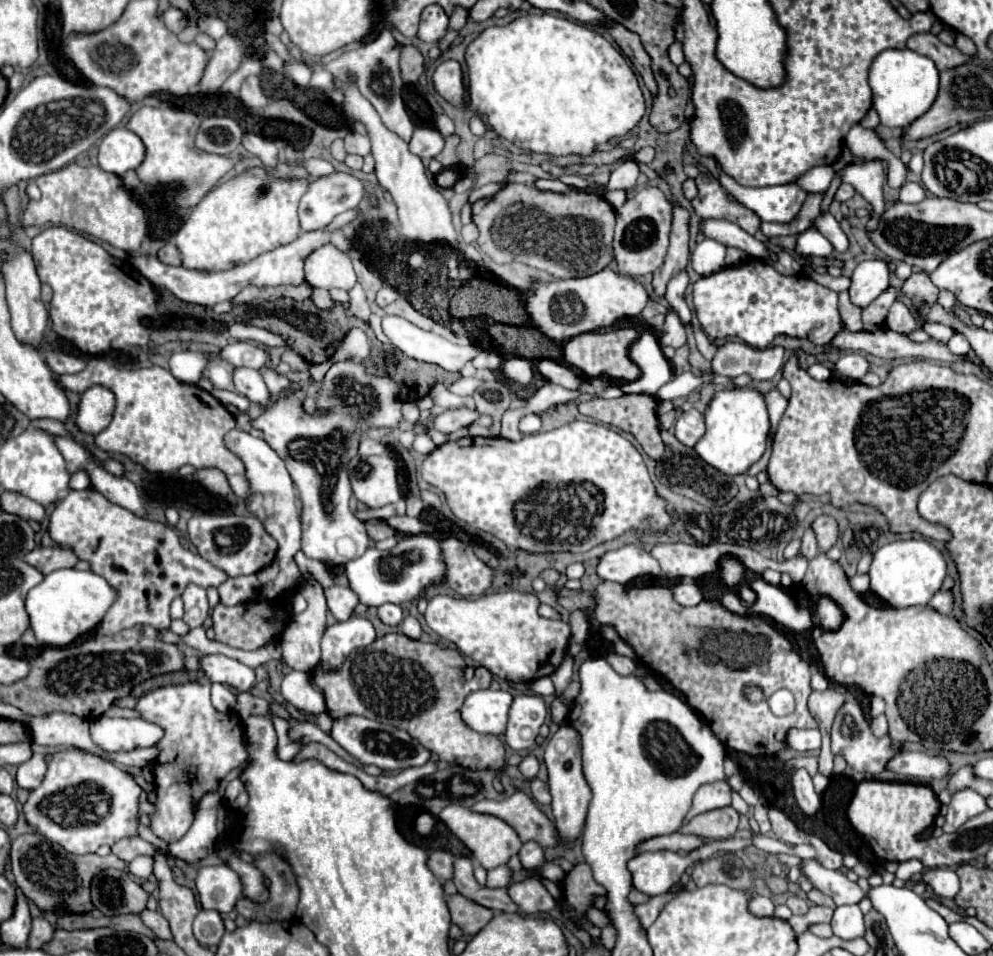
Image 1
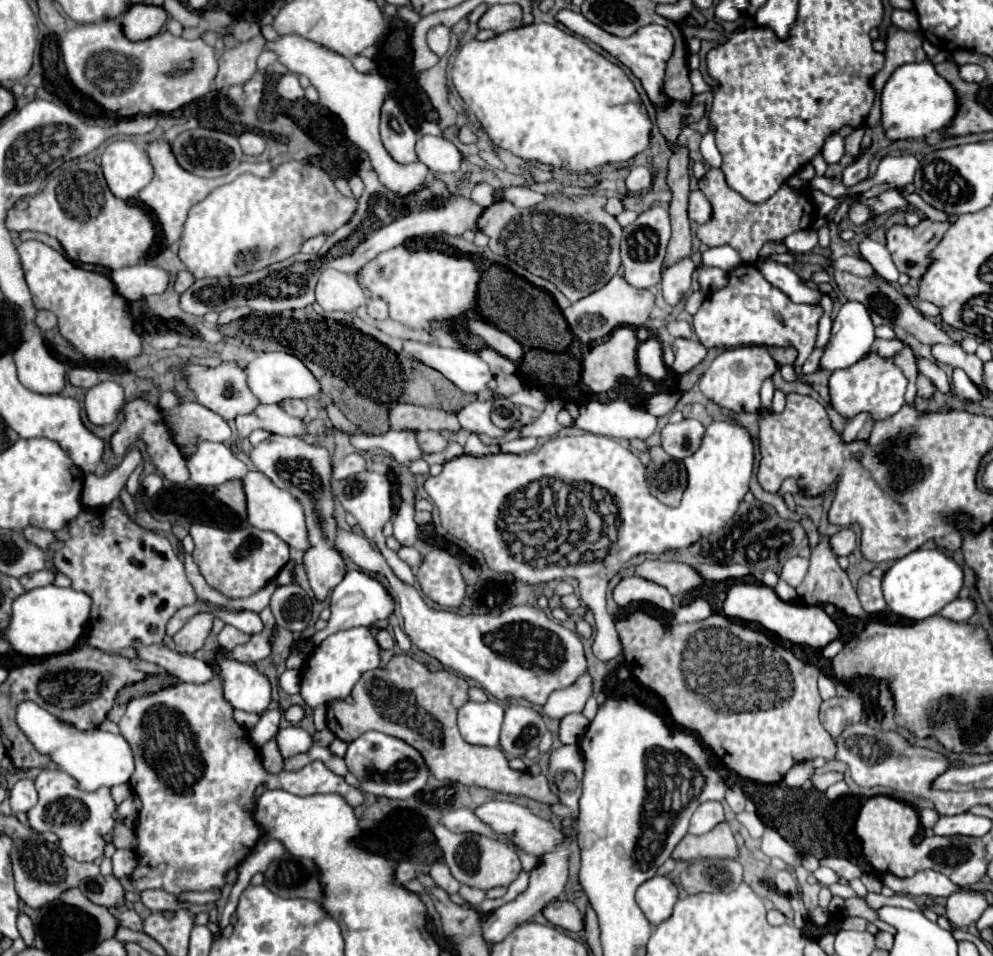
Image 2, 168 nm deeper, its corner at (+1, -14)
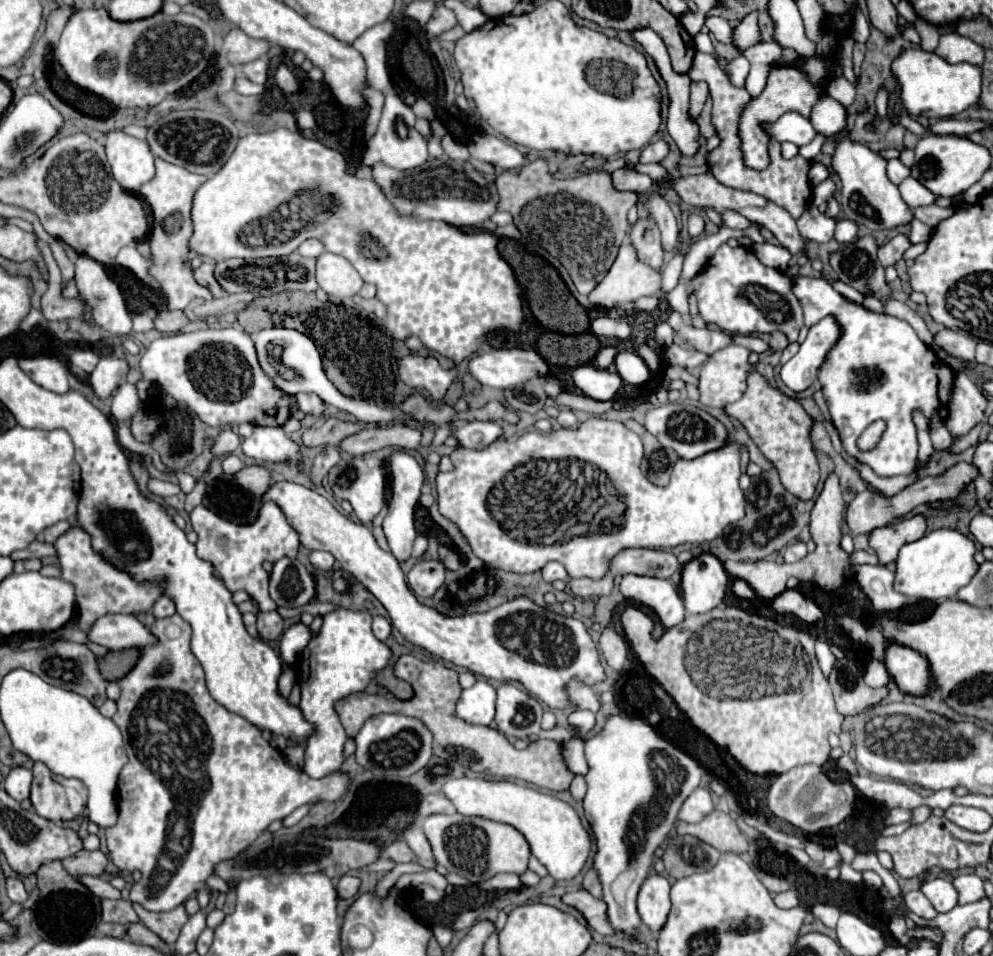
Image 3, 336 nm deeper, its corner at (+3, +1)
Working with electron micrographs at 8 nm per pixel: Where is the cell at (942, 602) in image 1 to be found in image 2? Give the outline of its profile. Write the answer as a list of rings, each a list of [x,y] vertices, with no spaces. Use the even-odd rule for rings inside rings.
[[[968,597],[968,599],[956,599],[956,601],[948,603],[948,605],[940,611],[940,615],[942,615],[942,617],[948,617],[948,619],[952,619],[952,621],[964,623],[964,621],[968,621],[968,619],[974,615],[974,611],[976,611],[976,601]]]

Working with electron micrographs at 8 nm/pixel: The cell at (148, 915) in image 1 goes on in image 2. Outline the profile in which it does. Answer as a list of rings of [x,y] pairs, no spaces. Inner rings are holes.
[[[110,907],[110,911],[120,921],[120,925],[124,925],[128,929],[134,929],[134,931],[142,929],[142,917],[134,909],[116,909],[116,907]]]

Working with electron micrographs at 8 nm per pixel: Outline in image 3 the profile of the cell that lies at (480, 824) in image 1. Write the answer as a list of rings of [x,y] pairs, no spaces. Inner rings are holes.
[[[438,814],[438,816],[428,816],[424,820],[424,832],[432,844],[438,864],[442,864],[448,872],[468,878],[470,882],[482,882],[500,872],[522,874],[528,868],[530,846],[524,840],[524,836],[508,824],[492,822],[486,818],[462,816],[462,814],[452,814],[452,816]]]

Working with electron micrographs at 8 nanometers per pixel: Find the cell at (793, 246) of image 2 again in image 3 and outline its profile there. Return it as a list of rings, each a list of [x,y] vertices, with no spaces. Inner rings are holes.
[[[724,212],[722,218],[724,218],[726,228],[734,228],[734,230],[746,230],[746,228],[750,228],[750,226],[760,226],[760,224],[756,224],[756,222],[752,222],[752,220],[746,220],[746,218],[744,218],[742,214],[738,214],[738,212]]]

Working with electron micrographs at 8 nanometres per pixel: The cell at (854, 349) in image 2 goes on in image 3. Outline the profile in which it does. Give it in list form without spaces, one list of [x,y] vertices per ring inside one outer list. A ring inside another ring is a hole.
[[[826,316],[818,324],[814,324],[808,332],[808,338],[800,346],[800,352],[782,366],[782,382],[794,392],[808,388],[816,380],[818,368],[826,360],[828,352],[836,346],[840,336],[842,326],[834,316]]]

